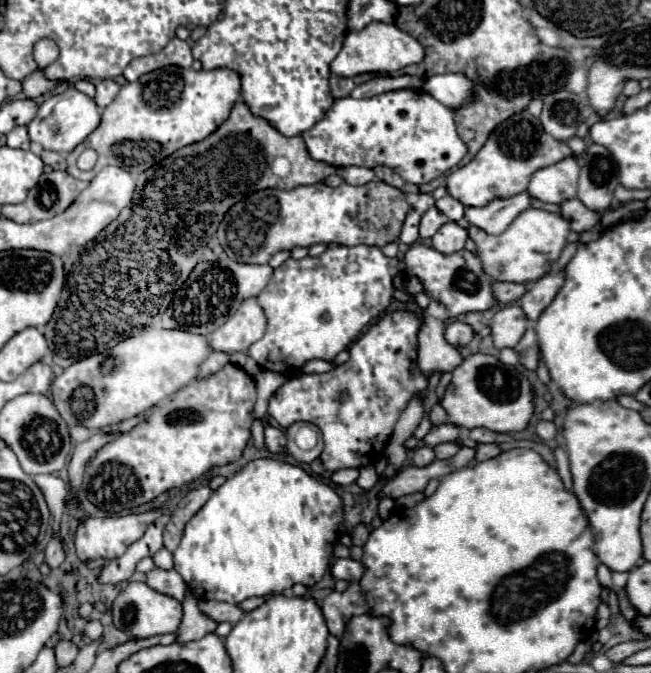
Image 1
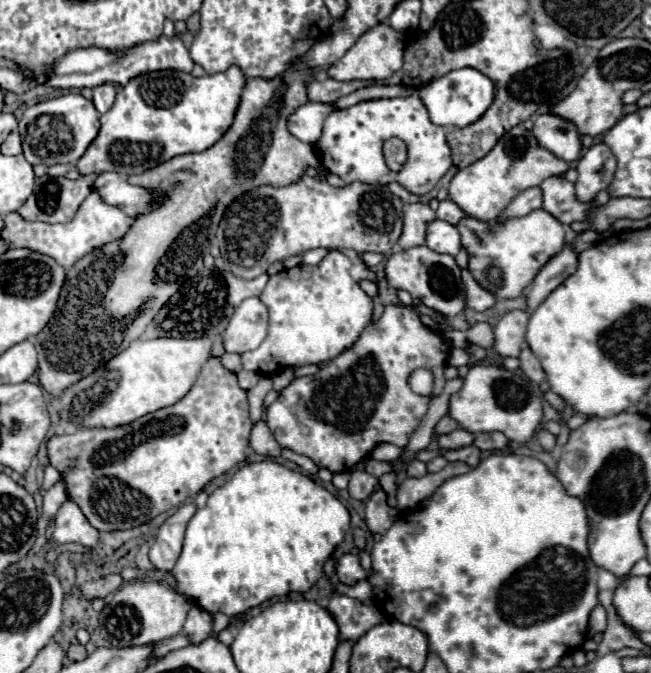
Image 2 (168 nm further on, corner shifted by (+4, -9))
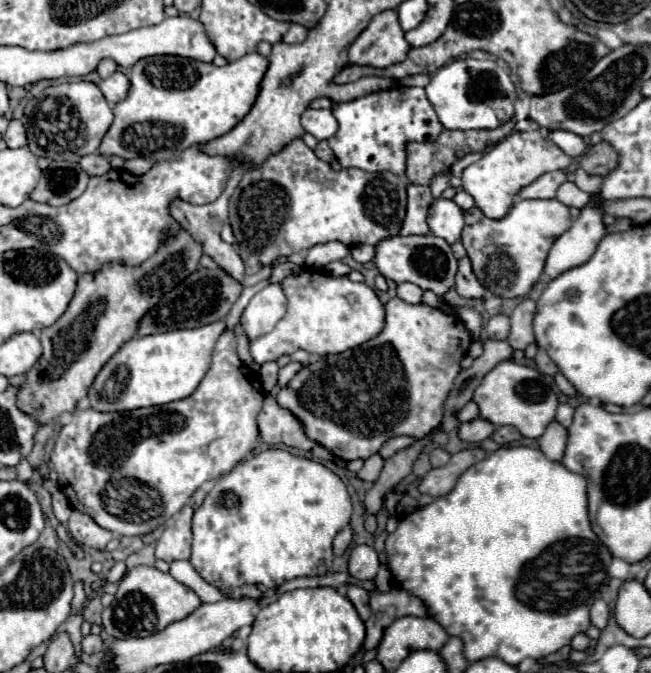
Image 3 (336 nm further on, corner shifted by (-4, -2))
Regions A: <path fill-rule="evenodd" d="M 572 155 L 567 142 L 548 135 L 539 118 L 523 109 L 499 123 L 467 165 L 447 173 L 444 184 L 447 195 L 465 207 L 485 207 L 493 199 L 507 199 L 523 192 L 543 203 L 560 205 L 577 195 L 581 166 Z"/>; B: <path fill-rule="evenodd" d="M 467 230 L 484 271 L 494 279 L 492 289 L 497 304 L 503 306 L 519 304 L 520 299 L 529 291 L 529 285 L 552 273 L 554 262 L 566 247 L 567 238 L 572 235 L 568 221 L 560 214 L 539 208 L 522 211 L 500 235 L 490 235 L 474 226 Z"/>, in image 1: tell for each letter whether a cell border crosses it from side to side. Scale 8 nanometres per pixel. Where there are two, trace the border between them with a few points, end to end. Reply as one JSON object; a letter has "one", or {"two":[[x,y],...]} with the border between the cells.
{"A":{"two":[[571,156],[561,158],[552,164],[540,168],[529,179],[526,187],[527,191]]},"B":{"two":[[494,282],[496,280],[524,282],[528,286]]}}

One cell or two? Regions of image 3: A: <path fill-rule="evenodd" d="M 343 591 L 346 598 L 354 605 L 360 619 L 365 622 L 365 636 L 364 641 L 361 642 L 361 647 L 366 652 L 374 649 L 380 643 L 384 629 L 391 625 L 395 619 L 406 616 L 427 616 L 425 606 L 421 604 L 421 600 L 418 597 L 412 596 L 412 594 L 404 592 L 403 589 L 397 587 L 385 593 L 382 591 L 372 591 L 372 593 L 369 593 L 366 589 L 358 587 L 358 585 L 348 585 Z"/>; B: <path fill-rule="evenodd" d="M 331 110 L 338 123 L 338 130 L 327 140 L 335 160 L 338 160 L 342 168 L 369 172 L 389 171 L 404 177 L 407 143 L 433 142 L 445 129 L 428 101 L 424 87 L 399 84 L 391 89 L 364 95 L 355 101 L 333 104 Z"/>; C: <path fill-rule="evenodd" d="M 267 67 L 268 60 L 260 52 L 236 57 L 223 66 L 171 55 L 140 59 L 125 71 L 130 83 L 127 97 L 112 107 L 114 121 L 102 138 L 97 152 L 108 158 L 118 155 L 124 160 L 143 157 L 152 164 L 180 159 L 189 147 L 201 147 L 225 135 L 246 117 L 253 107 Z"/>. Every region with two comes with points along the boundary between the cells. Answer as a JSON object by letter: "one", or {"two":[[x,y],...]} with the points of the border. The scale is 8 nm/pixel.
{"A":{"two":[[369,593],[368,607],[370,613],[365,622]]},"B":"one","C":"one"}

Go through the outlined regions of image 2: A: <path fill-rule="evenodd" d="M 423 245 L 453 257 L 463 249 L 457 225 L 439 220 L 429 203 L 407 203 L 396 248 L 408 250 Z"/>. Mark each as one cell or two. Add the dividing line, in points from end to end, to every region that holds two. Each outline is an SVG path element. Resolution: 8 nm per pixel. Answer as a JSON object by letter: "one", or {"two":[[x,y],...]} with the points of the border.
{"A":{"two":[[436,217],[426,227],[425,244]]}}

